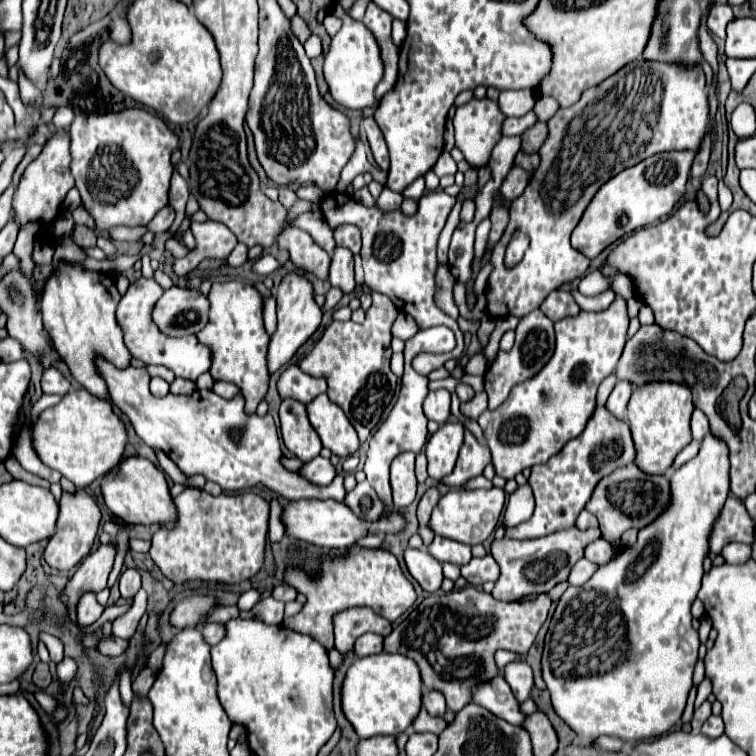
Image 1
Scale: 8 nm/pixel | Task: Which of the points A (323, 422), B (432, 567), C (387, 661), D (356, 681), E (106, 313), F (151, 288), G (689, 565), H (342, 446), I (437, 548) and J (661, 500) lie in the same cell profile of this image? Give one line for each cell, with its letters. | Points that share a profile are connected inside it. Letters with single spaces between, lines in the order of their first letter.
A H
B
C D
E
F
G
I
J

